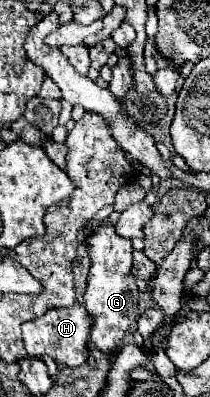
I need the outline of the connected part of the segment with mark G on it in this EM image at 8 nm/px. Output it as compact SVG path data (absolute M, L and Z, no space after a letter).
M114 224L100 226L94 234L86 238L88 244L88 258L92 262L88 274L88 286L84 294L84 306L92 316L90 338L88 338L88 364L94 368L94 358L90 348L100 350L102 354L116 354L118 346L122 344L128 328L136 322L138 316L138 288L136 278L132 276L132 244L126 238L116 234Z

